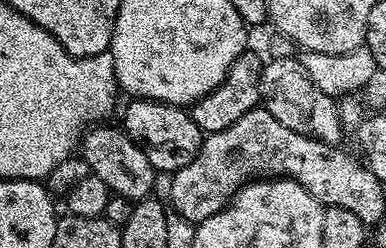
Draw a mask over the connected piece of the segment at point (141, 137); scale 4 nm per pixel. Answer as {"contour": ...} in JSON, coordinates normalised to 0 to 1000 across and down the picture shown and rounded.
{"contour":[[[342,395],[334,415],[321,444],[316,520],[352,569],[368,613],[378,613],[378,645],[389,645],[399,681],[453,702],[456,690],[482,677],[482,661],[492,661],[503,629],[513,629],[534,544],[513,516],[513,500],[503,500],[484,440],[427,411],[402,411],[386,395]]]}

